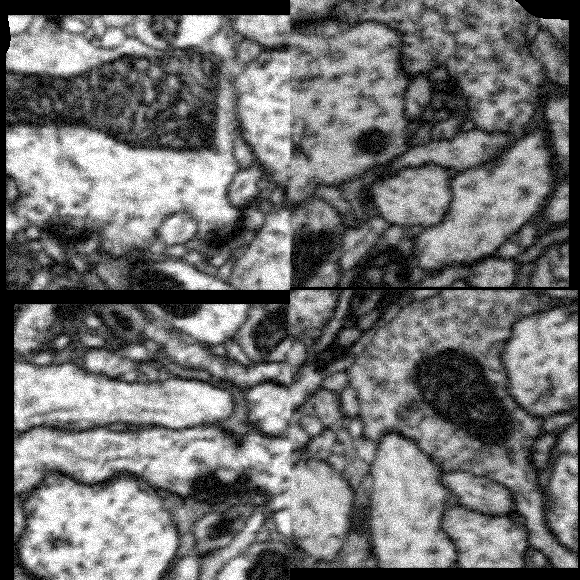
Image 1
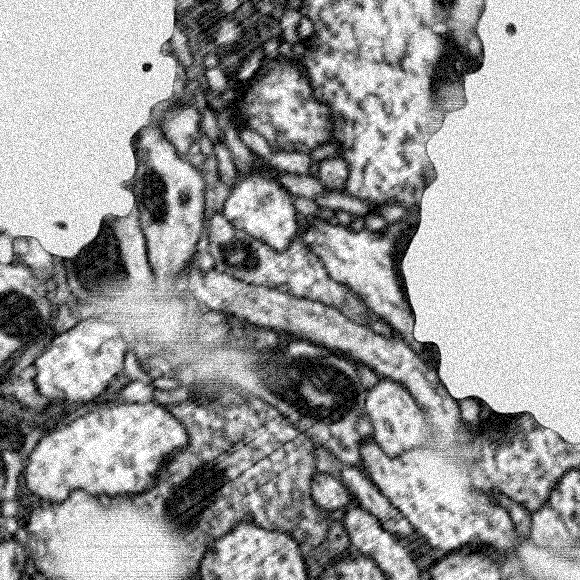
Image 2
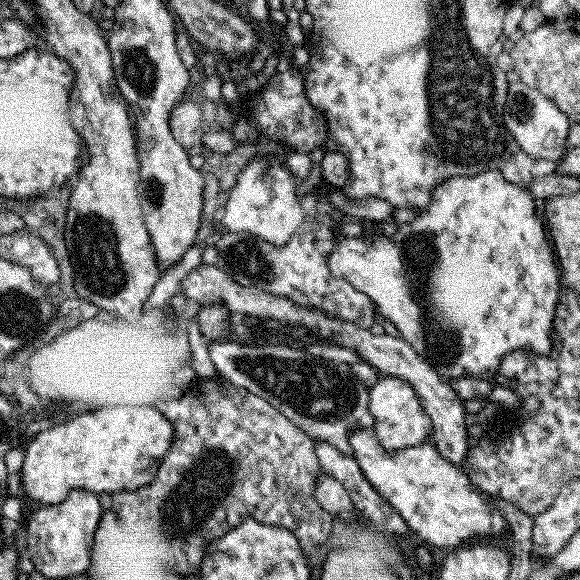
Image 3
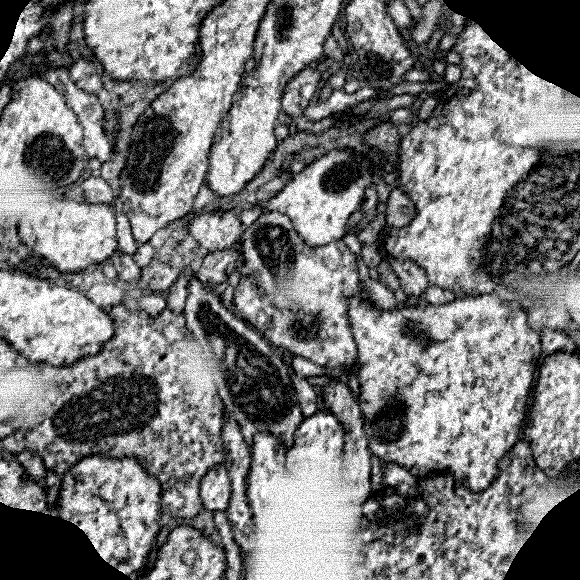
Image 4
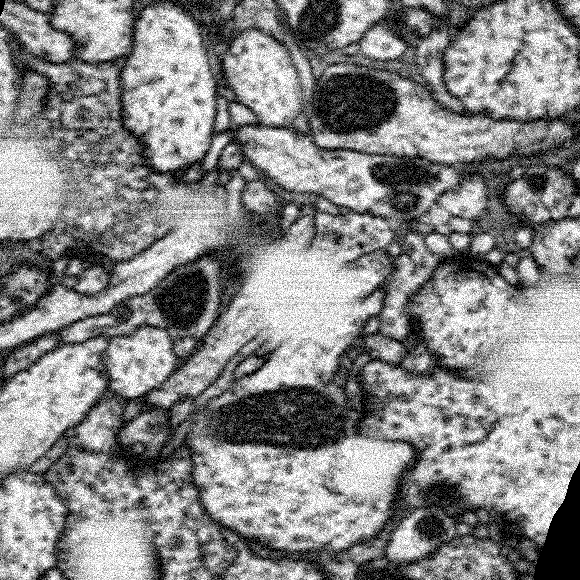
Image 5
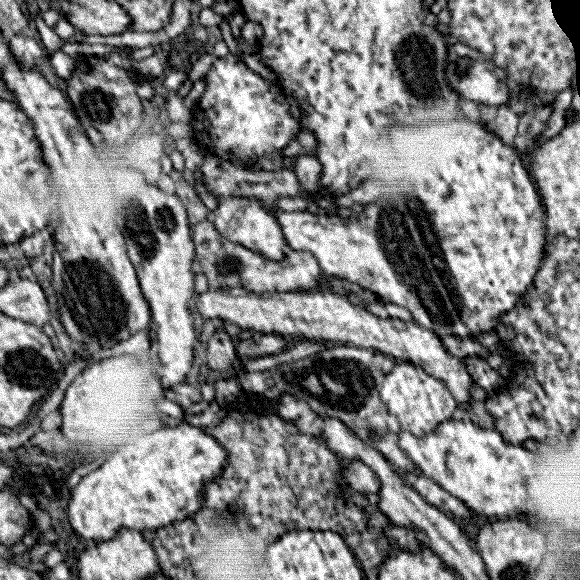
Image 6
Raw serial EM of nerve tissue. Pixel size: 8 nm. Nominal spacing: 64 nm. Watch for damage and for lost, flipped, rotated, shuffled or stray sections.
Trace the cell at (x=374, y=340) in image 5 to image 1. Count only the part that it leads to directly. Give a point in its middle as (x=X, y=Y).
(x=178, y=228)

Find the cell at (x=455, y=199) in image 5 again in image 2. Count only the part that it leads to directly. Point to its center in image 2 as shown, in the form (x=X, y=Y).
(x=181, y=126)

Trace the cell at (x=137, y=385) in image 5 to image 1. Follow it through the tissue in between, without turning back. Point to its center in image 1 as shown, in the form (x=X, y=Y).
(x=420, y=195)

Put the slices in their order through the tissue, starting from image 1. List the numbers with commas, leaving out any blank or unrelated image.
1, 4, 3, 2, 6, 5

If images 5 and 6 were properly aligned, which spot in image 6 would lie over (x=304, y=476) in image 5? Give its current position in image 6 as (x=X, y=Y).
(x=455, y=204)

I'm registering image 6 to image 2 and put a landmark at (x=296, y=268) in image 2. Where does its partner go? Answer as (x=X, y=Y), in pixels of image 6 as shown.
(x=292, y=267)

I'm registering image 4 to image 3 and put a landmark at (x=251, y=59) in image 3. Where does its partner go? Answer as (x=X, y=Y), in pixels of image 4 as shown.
(x=383, y=75)

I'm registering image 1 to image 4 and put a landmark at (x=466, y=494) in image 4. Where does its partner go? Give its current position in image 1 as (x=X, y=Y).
(x=401, y=47)

